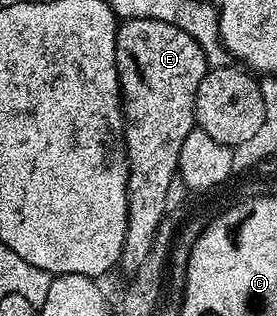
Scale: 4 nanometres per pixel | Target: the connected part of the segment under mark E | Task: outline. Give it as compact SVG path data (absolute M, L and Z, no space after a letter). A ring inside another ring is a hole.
M136 18L121 21L118 25L116 70L118 71L118 88L122 92L126 160L130 164L128 230L124 238L120 268L121 271L126 271L126 274L133 274L140 266L140 262L148 258L148 250L152 250L156 228L164 218L167 189L178 171L180 148L184 146L184 138L188 138L188 134L196 126L194 123L196 90L200 90L200 82L208 71L208 65L204 50L200 50L196 38L192 38L192 34L184 34L180 26L172 26L168 22L160 22L152 18Z

